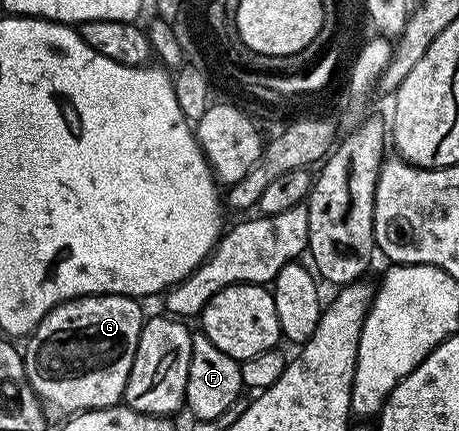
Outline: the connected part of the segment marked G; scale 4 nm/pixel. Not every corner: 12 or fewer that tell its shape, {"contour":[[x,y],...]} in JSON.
{"contour":[[140,300],[62,301],[23,349],[65,415],[116,406],[141,338]]}

